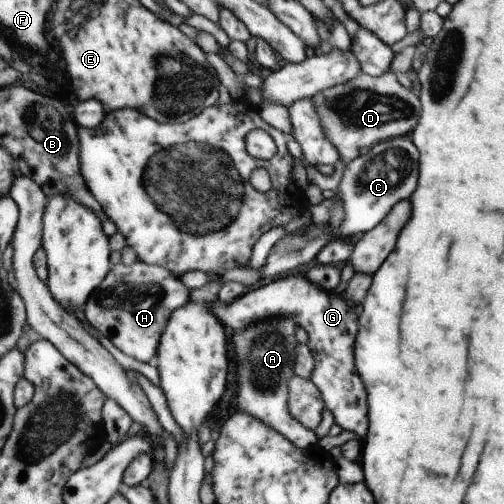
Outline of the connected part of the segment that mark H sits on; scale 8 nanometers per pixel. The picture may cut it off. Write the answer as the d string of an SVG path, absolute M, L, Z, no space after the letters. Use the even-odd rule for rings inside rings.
M138 259L130 266L121 262L112 266L112 272L107 274L82 309L87 322L116 348L148 363L158 353L171 314L190 301L190 291L182 284L179 275L172 274L163 266L149 265Z

